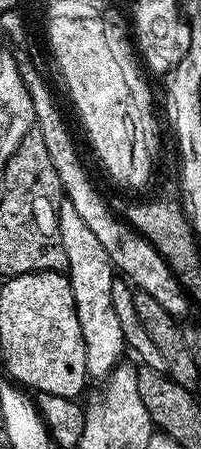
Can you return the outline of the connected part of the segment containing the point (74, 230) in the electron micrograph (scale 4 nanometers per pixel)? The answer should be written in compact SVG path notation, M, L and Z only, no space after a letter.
M66 200L59 203L59 231L67 257L65 273L71 280L77 320L81 324L81 336L85 340L87 376L91 380L103 380L120 365L122 358L119 357L125 354L121 323L117 321L117 312L113 308L113 280L117 274L97 236L93 236L93 231L85 224L85 220L77 216L73 204Z

